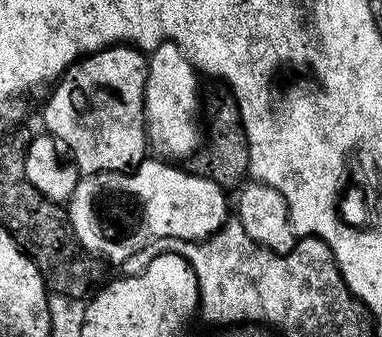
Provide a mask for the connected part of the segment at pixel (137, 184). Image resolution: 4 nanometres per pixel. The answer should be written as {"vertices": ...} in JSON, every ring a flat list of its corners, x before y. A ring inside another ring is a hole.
{"vertices":[[145,158,127,172,94,172,85,175,74,186,72,197,66,201,68,220,83,248,111,265,130,259,151,236,156,240,172,239,179,242,199,242,212,236,230,214,230,200,228,204,224,197,227,196,225,189,204,176,197,176,191,170,183,172,172,164,175,163,160,158]]}

